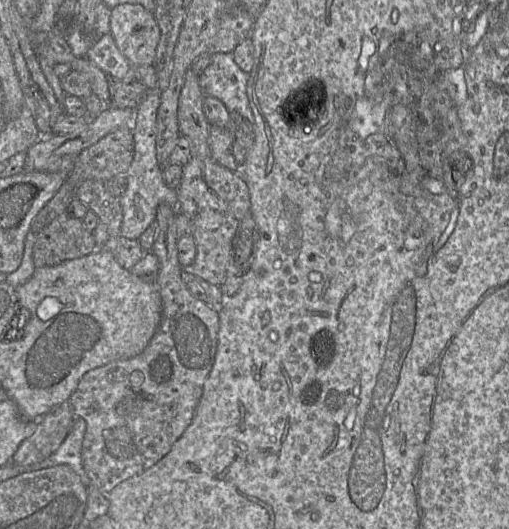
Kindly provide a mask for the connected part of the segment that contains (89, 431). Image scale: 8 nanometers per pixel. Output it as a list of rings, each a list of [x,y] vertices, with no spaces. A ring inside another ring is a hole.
[[[176,222],[171,224],[163,224],[163,226],[158,226],[156,233],[155,242],[152,248],[152,252],[157,256],[159,261],[159,271],[155,279],[155,285],[158,289],[159,295],[162,301],[162,314],[161,320],[157,331],[150,340],[147,347],[143,352],[135,357],[129,359],[121,359],[112,361],[101,367],[97,367],[89,372],[87,372],[79,381],[79,384],[69,399],[76,418],[83,418],[86,421],[86,433],[82,445],[82,463],[87,477],[90,479],[100,491],[108,494],[121,482],[141,474],[154,464],[156,464],[162,457],[164,457],[172,448],[173,444],[181,437],[186,428],[192,422],[195,411],[203,394],[203,387],[208,375],[212,369],[217,343],[218,343],[218,333],[220,328],[219,320],[219,308],[212,308],[202,302],[201,300],[195,298],[183,281],[183,269],[178,261],[178,250],[177,250],[177,231]]]

